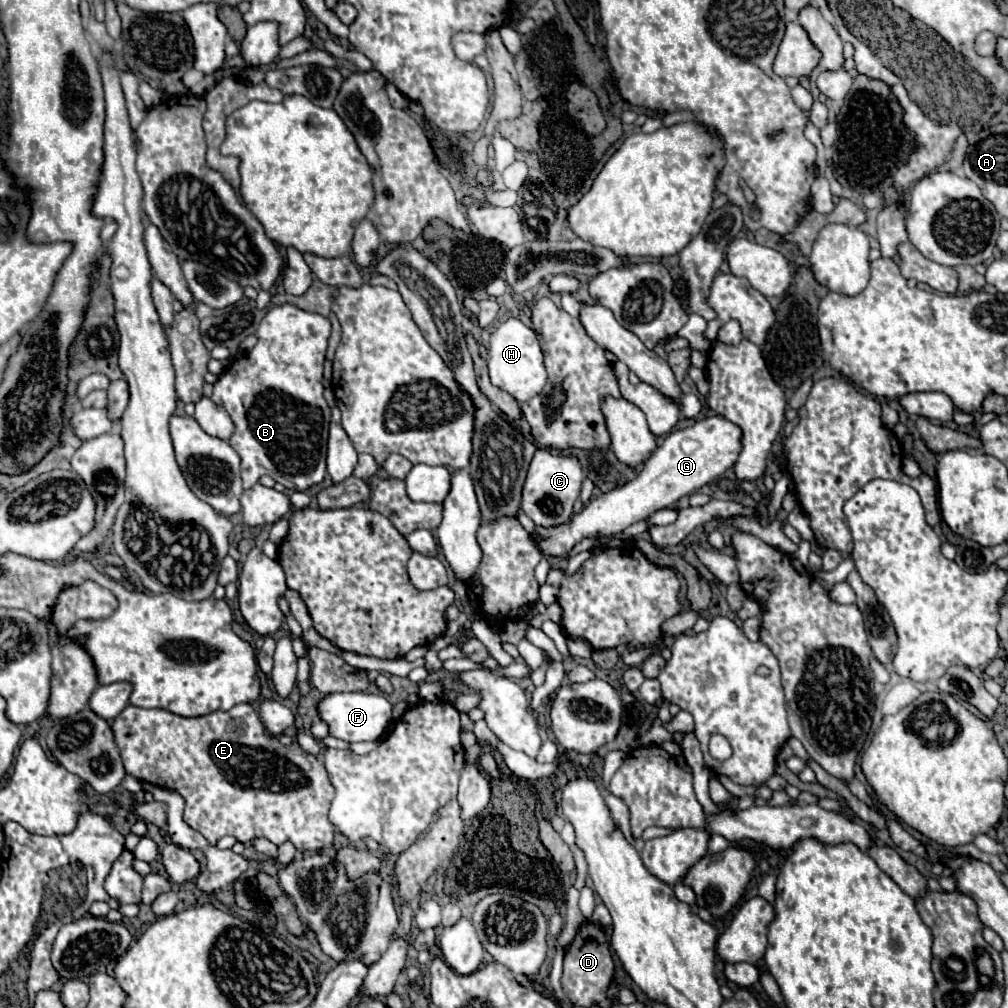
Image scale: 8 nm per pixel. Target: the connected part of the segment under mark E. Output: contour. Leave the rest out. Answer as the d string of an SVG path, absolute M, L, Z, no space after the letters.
M242 703L242 705L234 705L230 711L214 711L210 715L204 715L204 717L180 717L180 715L174 715L170 711L164 711L164 709L142 709L142 707L134 707L134 705L128 705L114 721L112 721L112 733L114 733L114 739L116 739L116 745L120 747L120 755L122 755L122 763L124 763L124 769L126 773L134 775L136 779L140 781L146 781L146 783L152 783L152 785L158 785L158 787L166 787L166 789L172 789L176 793L180 793L186 801L186 809L184 809L184 815L182 819L198 833L202 833L206 837L206 841L210 845L216 845L218 839L222 839L224 835L234 835L238 841L246 843L246 841L252 841L256 837L266 837L268 841L276 843L276 845L284 845L284 843L292 843L298 851L308 851L308 853L314 853L314 851L322 851L322 849L328 849L332 847L334 843L334 831L336 827L332 827L330 819L328 819L328 811L330 811L330 801L334 797L334 787L332 783L328 781L328 775L326 775L326 769L324 765L308 755L306 751L300 749L300 745L294 741L292 745L282 745L278 741L278 737L270 735L258 713L252 709L252 705L248 703Z

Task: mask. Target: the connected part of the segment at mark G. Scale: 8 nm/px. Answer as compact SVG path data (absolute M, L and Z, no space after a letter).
M720 415L706 417L694 421L694 425L672 431L646 461L640 475L636 475L630 483L592 499L582 507L582 511L578 511L570 521L562 523L560 527L536 527L532 541L536 543L536 547L540 547L542 555L564 557L582 539L600 541L618 535L632 523L674 505L680 497L692 495L700 487L720 477L726 469L730 469L740 453L740 437L740 427Z

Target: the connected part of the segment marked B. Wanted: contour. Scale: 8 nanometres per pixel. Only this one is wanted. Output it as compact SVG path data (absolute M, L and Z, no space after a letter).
M280 305L280 307L272 307L266 317L262 319L258 331L256 331L258 343L252 351L242 353L240 357L236 357L232 361L232 365L218 377L218 381L214 383L214 393L212 393L212 401L222 405L228 415L234 421L234 435L230 437L230 445L234 447L234 451L240 455L242 459L242 481L244 481L244 489L252 487L258 483L258 479L262 475L272 477L276 483L282 483L288 491L306 491L314 485L320 485L324 481L326 475L326 441L328 441L328 425L330 425L330 407L322 395L324 387L322 387L322 365L326 359L326 347L328 347L328 337L330 337L330 321L318 313L308 313L302 309L296 309L294 305Z

